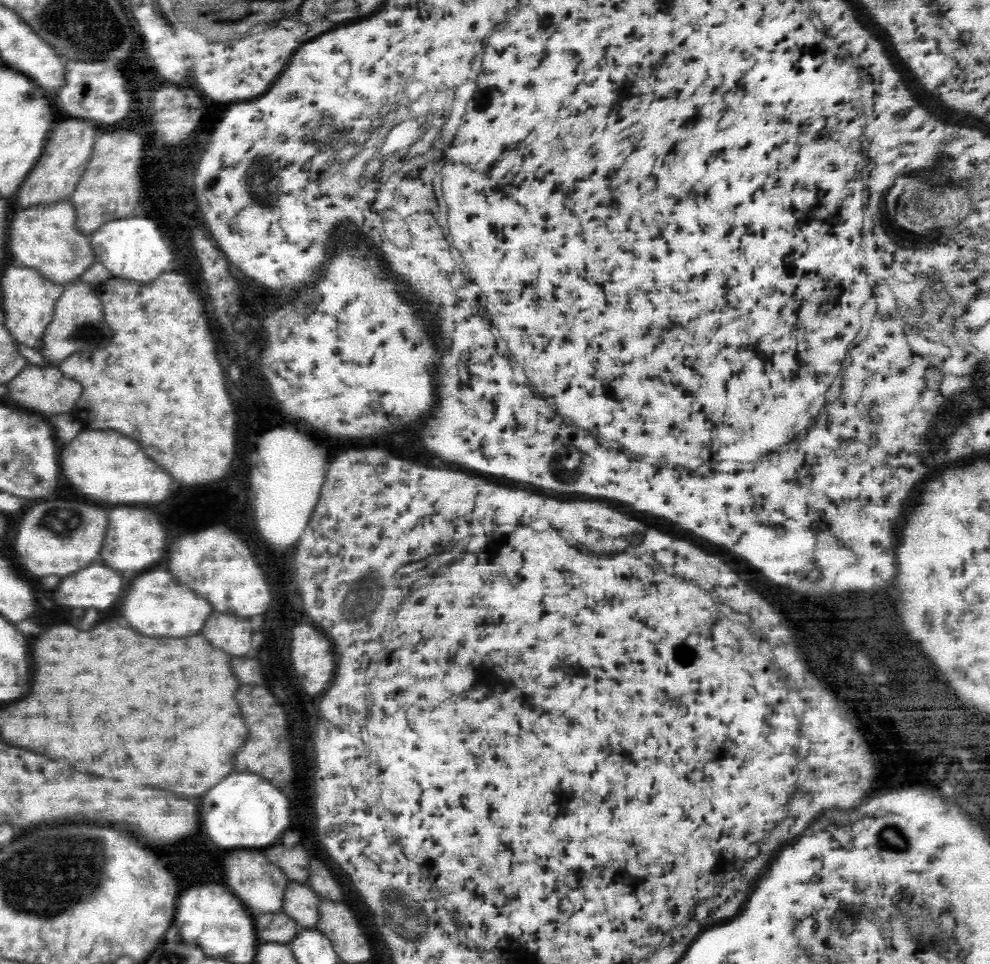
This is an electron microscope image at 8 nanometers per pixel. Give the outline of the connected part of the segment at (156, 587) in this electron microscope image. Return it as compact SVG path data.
M166 570L138 576L120 604L120 616L128 624L134 624L138 632L146 632L146 636L194 636L194 632L200 632L204 626L210 612L212 605L204 597L186 588L178 577Z

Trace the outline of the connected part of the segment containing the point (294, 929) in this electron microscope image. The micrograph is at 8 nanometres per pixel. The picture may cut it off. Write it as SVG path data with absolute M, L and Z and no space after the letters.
M282 911L258 915L255 921L257 939L260 945L269 942L288 944L300 931L296 921Z

